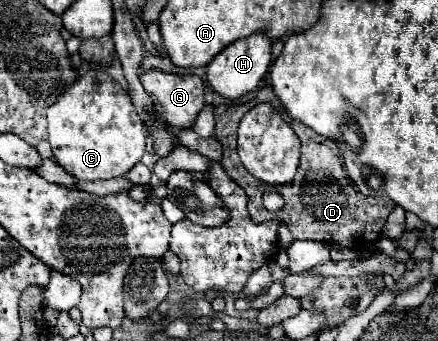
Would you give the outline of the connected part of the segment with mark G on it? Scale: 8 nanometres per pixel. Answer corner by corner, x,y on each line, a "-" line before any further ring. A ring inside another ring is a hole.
149,69
145,73
141,73
141,83
145,87
145,91
149,93
149,97
153,97
153,105
155,111
171,125
171,127
191,127
199,115
199,111
203,109
205,101
203,101
203,93
205,93
205,85
201,81
201,77
197,75
175,75
175,73
165,73
159,69

